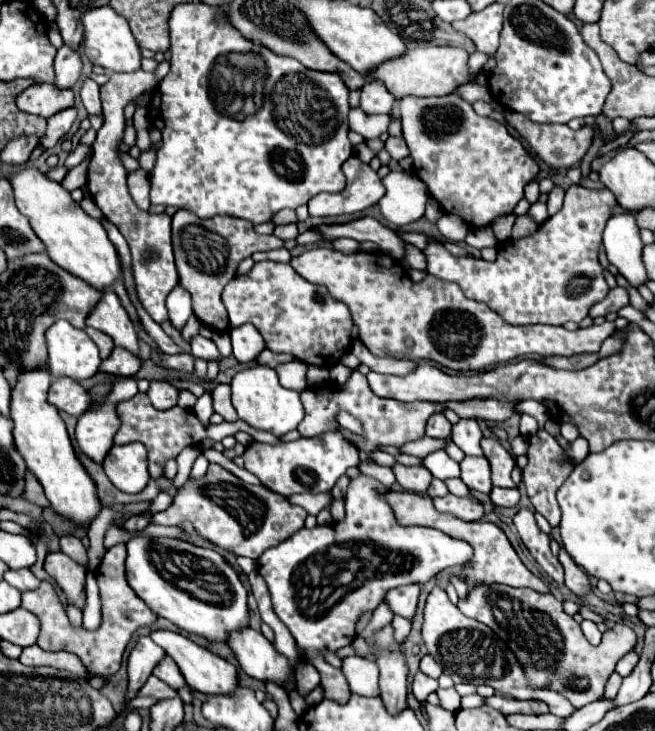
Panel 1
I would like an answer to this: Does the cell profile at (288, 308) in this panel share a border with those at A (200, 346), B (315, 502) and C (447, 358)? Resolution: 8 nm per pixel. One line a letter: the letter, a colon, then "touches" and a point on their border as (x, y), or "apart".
A: apart
B: apart
C: touches (327, 290)

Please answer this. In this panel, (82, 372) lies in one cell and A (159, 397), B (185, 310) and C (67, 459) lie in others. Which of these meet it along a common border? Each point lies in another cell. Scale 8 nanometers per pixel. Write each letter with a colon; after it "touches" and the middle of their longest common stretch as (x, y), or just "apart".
A: apart
B: apart
C: touches (48, 370)

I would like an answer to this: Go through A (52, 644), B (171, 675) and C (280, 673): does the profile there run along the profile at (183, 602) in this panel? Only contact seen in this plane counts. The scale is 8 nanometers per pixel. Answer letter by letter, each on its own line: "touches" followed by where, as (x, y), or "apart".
A: touches (131, 587)
B: apart
C: touches (234, 630)

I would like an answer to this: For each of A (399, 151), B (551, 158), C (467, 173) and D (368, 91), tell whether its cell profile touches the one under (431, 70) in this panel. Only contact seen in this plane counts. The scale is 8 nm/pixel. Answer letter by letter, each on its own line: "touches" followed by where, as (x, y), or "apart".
A: apart
B: apart
C: touches (425, 96)
D: touches (385, 87)

